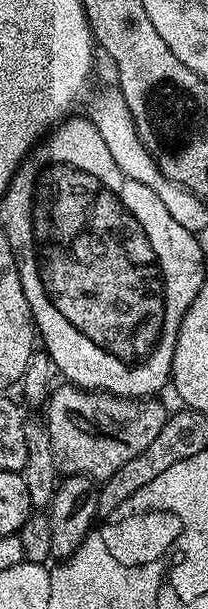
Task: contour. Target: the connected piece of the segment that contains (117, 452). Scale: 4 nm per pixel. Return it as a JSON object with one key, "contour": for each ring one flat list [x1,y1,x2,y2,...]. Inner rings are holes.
{"contour":[[68,382,58,383,49,393,49,409,43,413,58,473,62,477,89,476,95,482,111,478,131,458,143,454,163,430,167,409,159,401,113,396,110,392,86,390]]}

